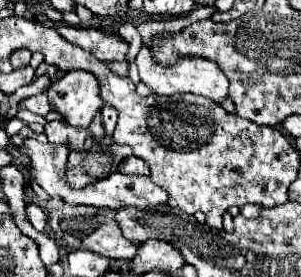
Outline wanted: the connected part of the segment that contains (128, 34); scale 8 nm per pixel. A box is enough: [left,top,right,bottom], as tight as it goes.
[120,22,142,62]

